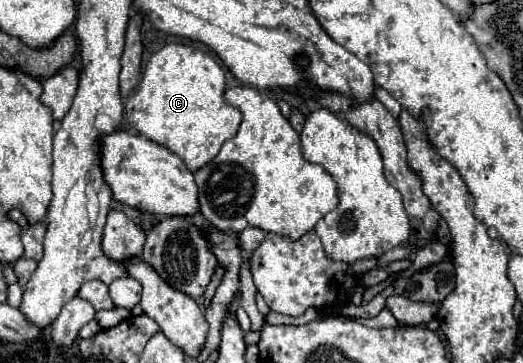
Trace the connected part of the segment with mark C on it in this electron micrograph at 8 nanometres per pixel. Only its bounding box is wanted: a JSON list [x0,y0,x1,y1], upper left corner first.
[125,43,243,171]

